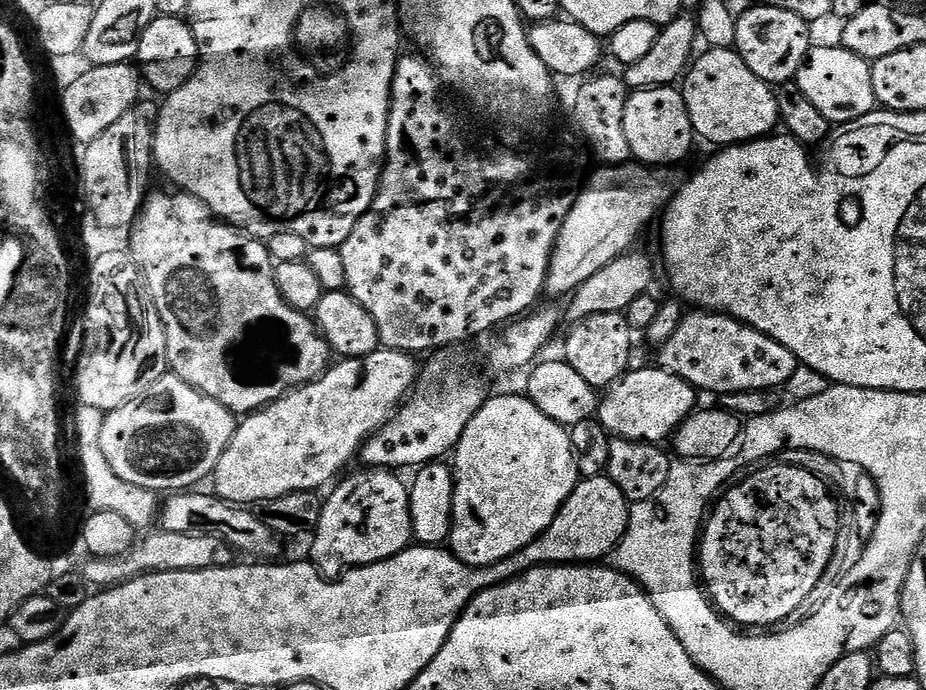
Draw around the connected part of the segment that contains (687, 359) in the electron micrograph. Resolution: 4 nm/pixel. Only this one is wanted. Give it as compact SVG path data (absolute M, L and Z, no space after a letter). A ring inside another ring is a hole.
M696 310L685 315L670 338L658 349L659 367L704 392L766 392L780 390L795 374L798 361L786 346L749 328L741 320L718 312ZM704 391L704 392L703 392Z

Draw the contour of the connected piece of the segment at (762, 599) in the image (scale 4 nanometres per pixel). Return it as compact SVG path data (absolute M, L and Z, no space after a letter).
M792 464L763 468L756 470L761 472L742 481L737 488L729 487L719 497L720 505L718 500L711 509L698 544L698 568L702 573L703 583L704 580L708 583L706 592L711 603L733 625L749 624L752 627L749 629L752 630L783 625L793 619L791 616L796 611L799 613L803 609L806 598L818 586L828 564L837 555L836 541L842 536L840 508L836 505L835 498L828 493L829 485L815 471L807 472Z

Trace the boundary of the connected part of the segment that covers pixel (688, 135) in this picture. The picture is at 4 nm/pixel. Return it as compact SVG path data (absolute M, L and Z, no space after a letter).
M676 86L633 91L626 102L625 130L632 151L631 159L641 165L676 164L686 159L692 148L694 133L683 91Z

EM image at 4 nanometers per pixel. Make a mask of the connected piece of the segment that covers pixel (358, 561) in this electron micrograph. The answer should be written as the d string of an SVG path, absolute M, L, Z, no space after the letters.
M392 470L359 471L353 476L345 475L331 489L333 492L323 501L321 520L310 536L312 540L311 563L315 564L316 569L325 578L339 578L345 572L354 568L362 568L366 564L381 564L383 560L398 555L413 543L410 502L408 501L409 485L405 481L403 484L396 477L399 475Z

